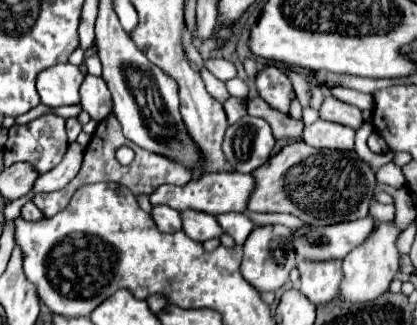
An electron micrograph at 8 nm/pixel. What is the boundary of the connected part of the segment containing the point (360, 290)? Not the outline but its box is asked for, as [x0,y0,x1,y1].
[340,220,400,302]

